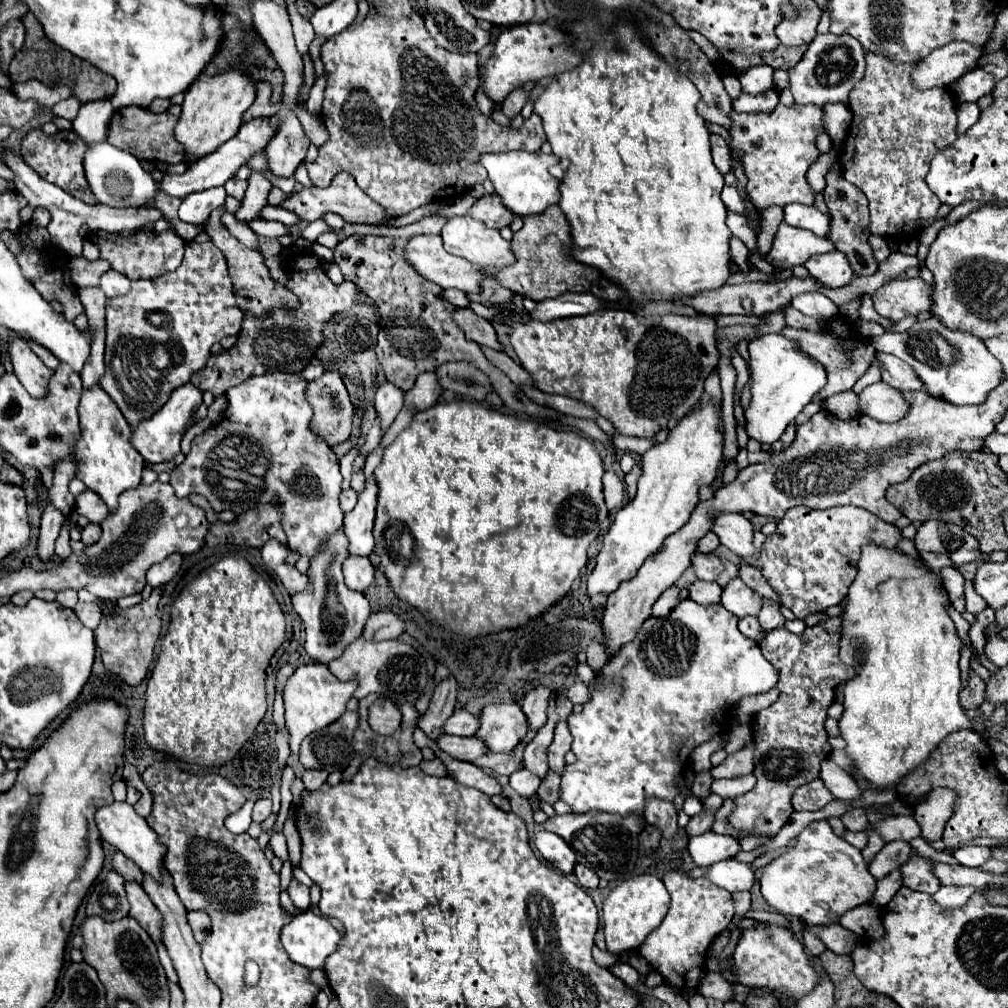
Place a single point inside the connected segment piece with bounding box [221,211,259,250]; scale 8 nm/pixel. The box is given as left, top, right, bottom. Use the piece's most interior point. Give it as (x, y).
(241, 231)

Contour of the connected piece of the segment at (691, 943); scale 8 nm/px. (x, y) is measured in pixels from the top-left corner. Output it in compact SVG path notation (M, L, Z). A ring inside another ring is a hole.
M667 871L663 883L671 895L671 907L663 923L639 947L641 957L681 995L693 993L707 973L707 949L713 939L727 929L735 915L733 897L729 891L715 887L707 879L689 879L685 871Z

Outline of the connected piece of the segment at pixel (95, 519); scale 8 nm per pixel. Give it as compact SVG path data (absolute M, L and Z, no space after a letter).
M85 489L81 495L75 497L75 511L79 515L85 515L91 523L101 523L109 515L103 499L99 499L99 495L95 495L95 491L91 489Z

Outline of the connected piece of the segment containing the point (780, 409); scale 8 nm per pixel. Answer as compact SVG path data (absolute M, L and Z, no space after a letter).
M781 333L753 339L749 343L749 355L751 355L753 385L751 385L751 405L745 411L747 433L759 443L771 445L779 441L785 427L793 423L793 419L803 411L803 407L811 403L813 397L827 385L827 373L817 359L803 353L793 339Z

